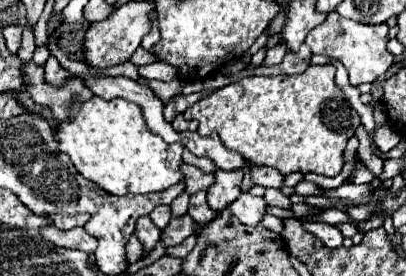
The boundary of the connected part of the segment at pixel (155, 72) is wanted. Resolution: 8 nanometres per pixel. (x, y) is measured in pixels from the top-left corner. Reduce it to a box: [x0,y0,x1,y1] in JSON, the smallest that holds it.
[139,61,177,81]

